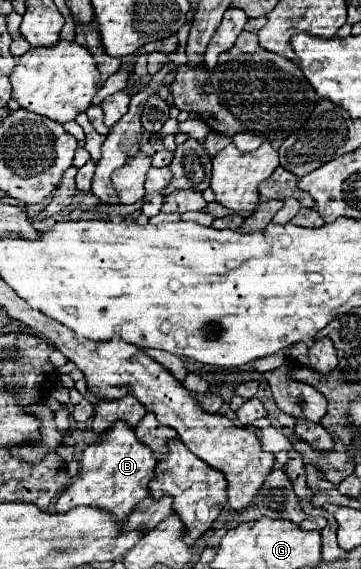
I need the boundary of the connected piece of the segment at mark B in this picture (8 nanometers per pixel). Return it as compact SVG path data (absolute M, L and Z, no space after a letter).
M116 420L112 428L108 428L100 436L100 440L86 446L80 464L82 466L78 478L62 492L56 502L56 510L66 512L76 506L98 506L108 510L118 522L122 522L124 516L128 516L128 512L132 512L132 508L150 494L148 482L154 478L156 456L136 438L130 424Z

